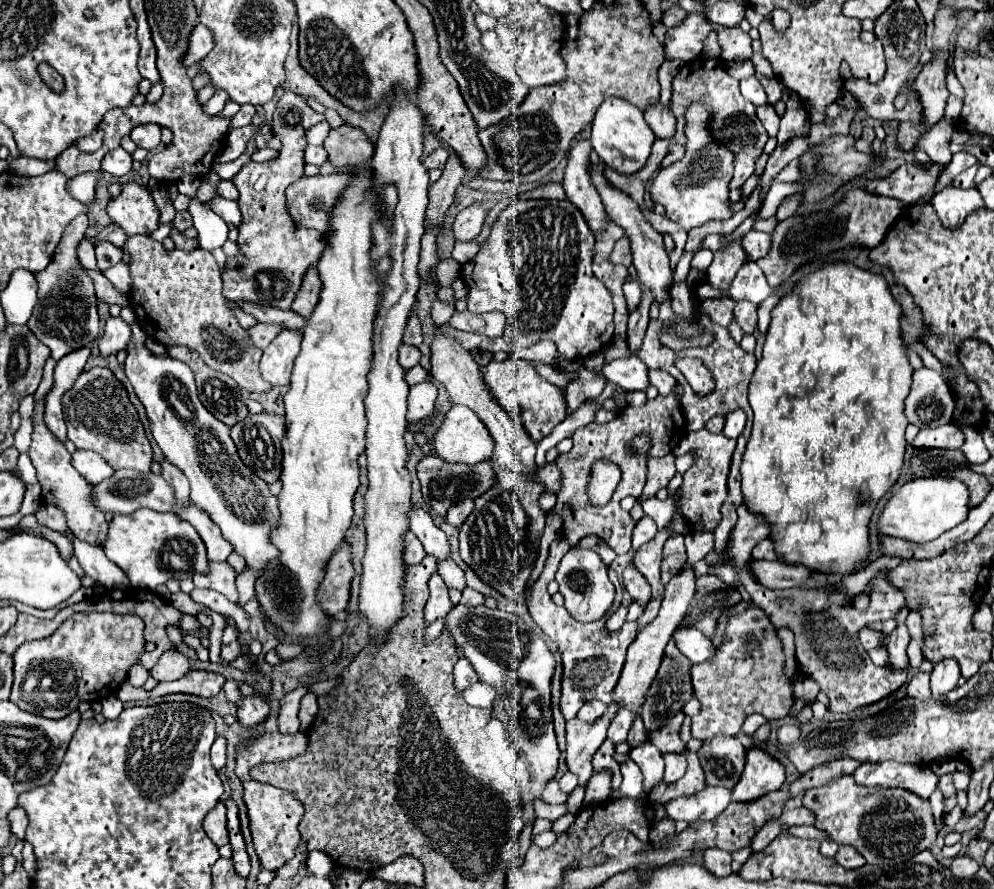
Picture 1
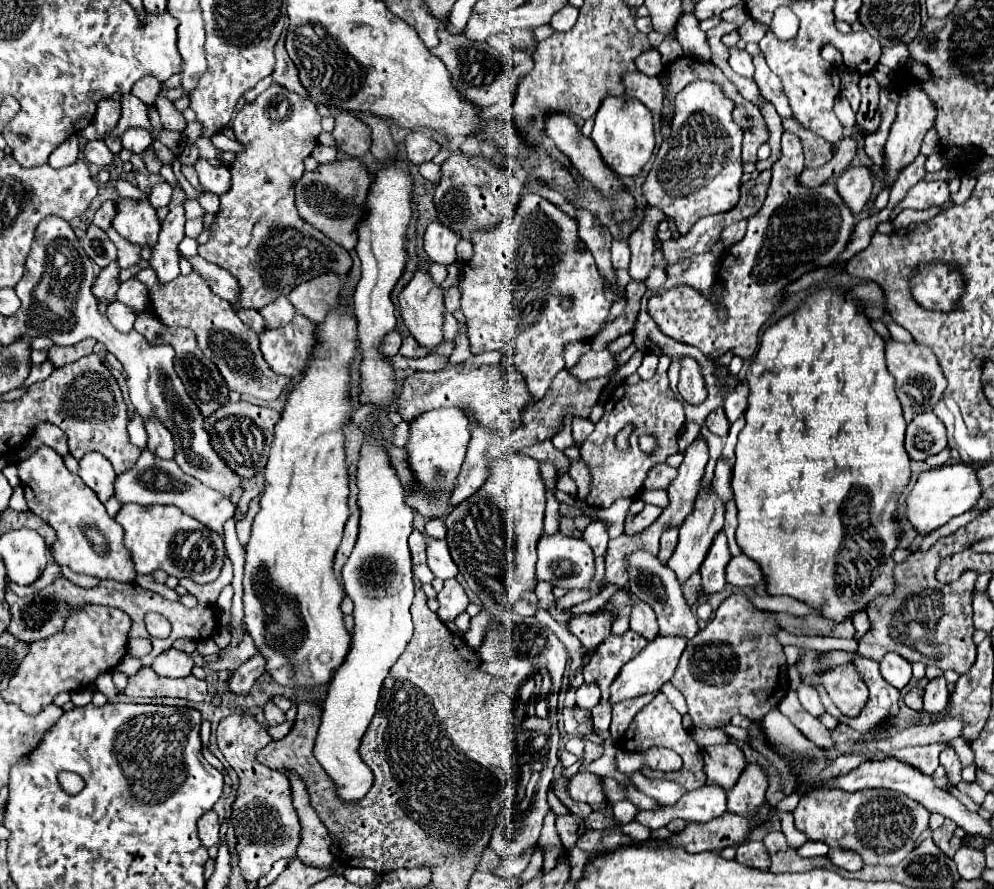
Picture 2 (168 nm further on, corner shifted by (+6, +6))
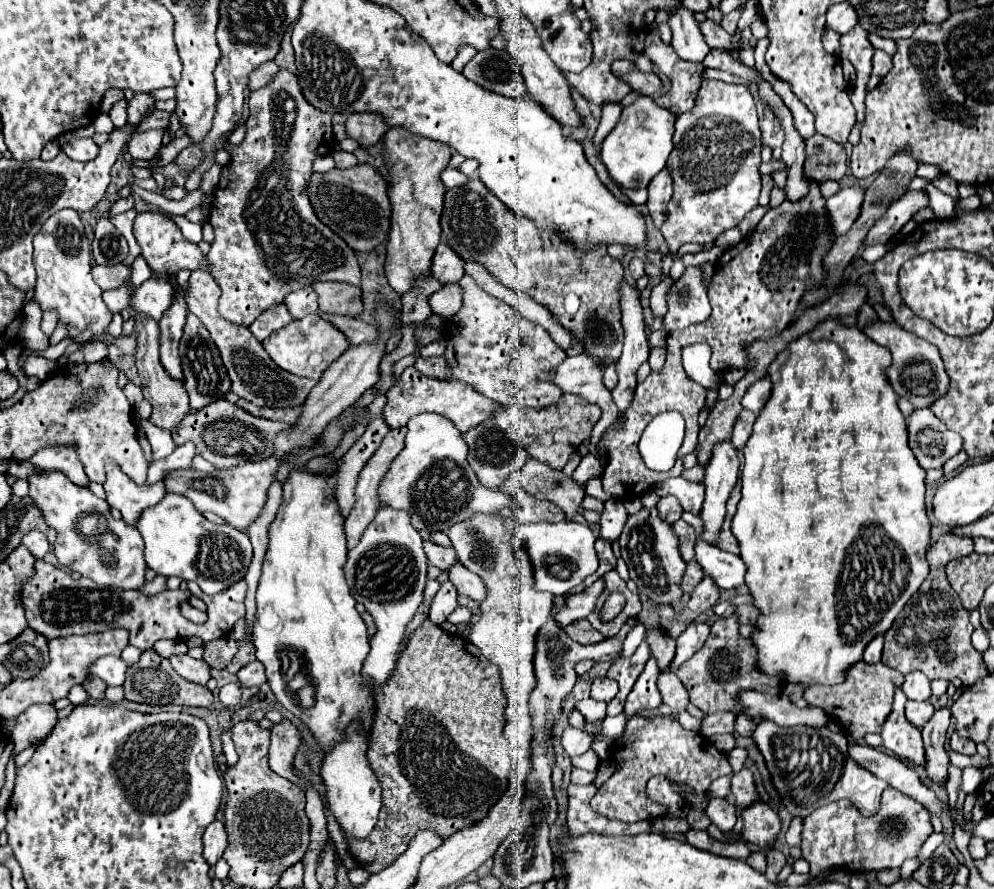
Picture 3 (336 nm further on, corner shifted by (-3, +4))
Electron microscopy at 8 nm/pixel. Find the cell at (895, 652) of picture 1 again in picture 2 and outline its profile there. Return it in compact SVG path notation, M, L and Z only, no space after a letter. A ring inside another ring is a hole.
M894 652L884 656L884 660L880 662L880 672L896 690L904 690L912 680L912 664L904 662L904 658Z

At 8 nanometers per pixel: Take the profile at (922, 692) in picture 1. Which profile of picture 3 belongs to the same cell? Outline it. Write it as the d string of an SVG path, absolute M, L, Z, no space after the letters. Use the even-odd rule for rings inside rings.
M907 700L905 704L905 714L907 720L911 724L915 724L917 728L923 728L929 720L929 716L933 716L933 704L931 702L915 702L915 700Z

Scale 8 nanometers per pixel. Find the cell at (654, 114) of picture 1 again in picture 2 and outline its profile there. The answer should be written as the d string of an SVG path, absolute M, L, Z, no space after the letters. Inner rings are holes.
M628 72L622 78L626 86L626 94L632 98L638 98L646 108L660 114L662 112L662 86L656 76L646 76L642 72Z

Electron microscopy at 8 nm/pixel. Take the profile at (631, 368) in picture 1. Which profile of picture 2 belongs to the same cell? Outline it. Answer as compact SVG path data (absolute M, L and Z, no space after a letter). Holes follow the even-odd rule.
M588 350L586 354L582 354L582 358L578 360L576 366L568 368L568 372L578 380L578 382L588 382L600 376L610 374L610 370L616 366L612 352L608 350Z

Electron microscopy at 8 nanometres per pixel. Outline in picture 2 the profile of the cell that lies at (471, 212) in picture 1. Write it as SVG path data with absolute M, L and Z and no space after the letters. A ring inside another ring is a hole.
M432 222L424 234L424 250L432 262L450 266L456 262L456 244L460 234L454 234L450 228L440 222Z

